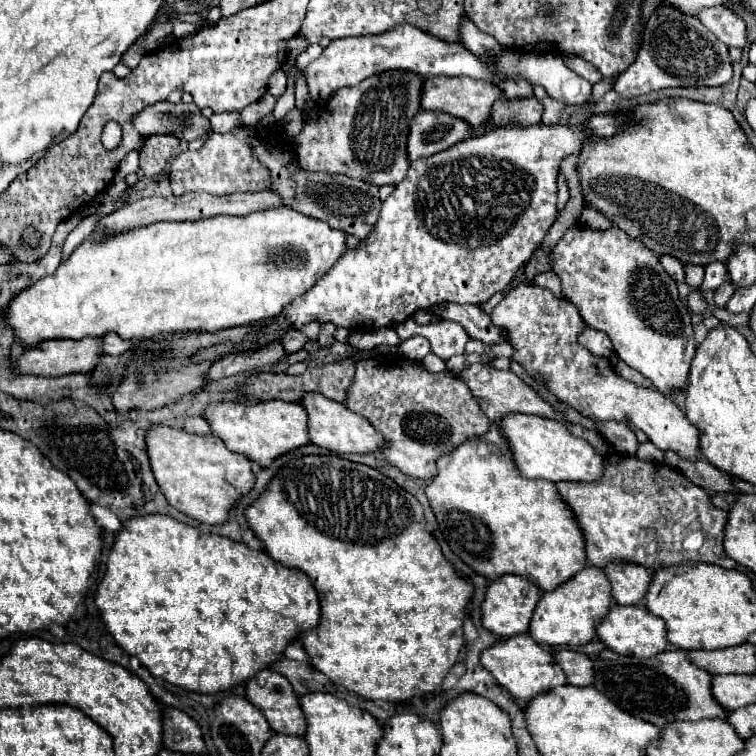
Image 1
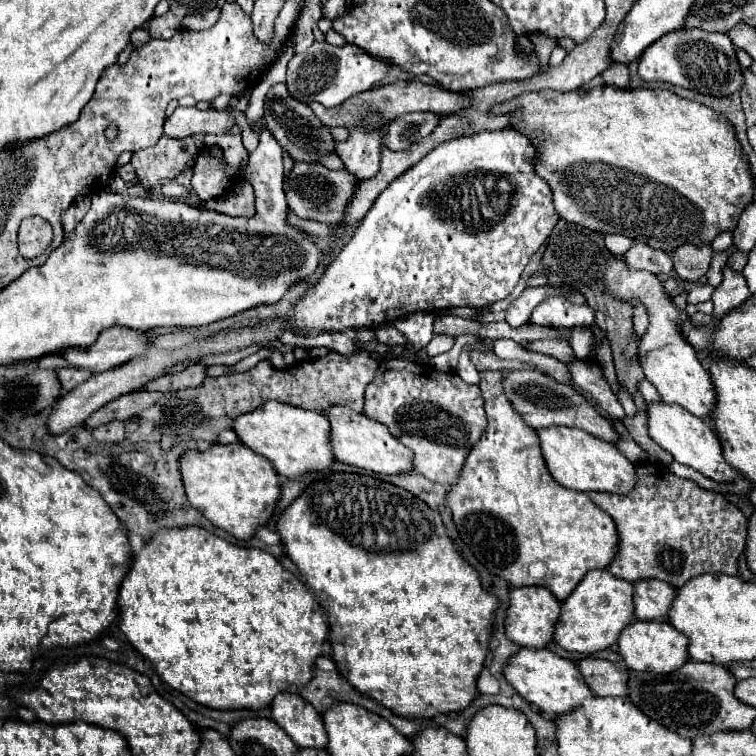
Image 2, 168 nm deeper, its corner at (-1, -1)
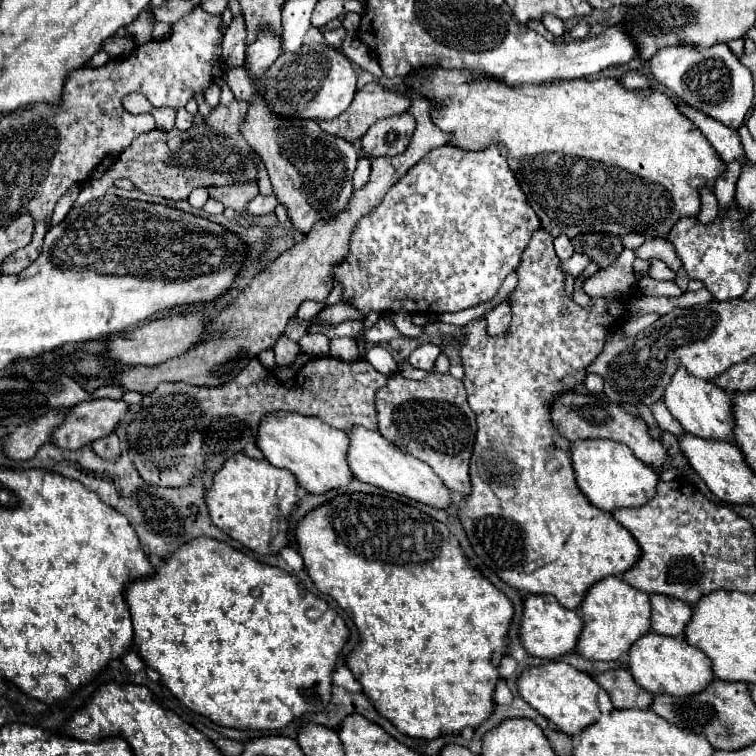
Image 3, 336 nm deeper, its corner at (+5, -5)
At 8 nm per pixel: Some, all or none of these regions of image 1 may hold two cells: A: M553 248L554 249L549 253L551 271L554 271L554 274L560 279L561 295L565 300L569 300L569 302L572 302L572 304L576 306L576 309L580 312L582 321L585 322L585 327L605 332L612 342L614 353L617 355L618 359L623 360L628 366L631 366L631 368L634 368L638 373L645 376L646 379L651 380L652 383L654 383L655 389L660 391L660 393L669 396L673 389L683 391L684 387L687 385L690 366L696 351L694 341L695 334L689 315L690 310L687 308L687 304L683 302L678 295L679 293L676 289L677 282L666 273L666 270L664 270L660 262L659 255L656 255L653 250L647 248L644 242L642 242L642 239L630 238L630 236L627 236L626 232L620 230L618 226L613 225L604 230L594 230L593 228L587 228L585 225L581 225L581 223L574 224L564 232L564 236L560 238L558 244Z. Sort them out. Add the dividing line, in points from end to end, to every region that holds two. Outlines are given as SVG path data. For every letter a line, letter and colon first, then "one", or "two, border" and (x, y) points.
A: one

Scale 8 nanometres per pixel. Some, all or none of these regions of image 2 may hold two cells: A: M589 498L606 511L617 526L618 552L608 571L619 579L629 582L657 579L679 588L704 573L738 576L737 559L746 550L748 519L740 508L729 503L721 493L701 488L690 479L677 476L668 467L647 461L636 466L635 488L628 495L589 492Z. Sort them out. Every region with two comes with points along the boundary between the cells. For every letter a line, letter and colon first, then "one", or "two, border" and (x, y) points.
A: one

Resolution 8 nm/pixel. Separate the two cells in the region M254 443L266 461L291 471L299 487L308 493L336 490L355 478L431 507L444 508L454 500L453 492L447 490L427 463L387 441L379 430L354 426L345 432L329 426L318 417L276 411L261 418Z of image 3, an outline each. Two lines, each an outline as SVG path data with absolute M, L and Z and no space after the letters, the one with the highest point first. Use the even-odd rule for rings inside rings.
M286 411L265 415L259 422L254 443L266 461L277 468L291 471L299 487L308 493L322 494L336 490L354 479L346 458L347 432L329 426L318 417Z
M354 426L347 430L347 437L348 452L346 458L353 478L380 487L384 491L431 505L431 507L444 508L453 502L453 492L447 490L427 463L418 460L407 453L405 449L387 441L379 434L379 430Z

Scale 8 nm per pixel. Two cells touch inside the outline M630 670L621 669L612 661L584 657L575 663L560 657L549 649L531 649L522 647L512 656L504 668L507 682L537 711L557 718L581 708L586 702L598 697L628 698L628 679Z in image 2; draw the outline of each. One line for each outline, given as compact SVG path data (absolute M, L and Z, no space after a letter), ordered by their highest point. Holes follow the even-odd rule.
M522 647L512 656L504 668L507 682L537 711L542 711L557 718L581 708L591 702L595 695L578 669L578 664L560 657L549 649L531 649Z
M584 657L578 661L578 669L591 691L598 697L628 698L628 669L621 669L612 661Z

